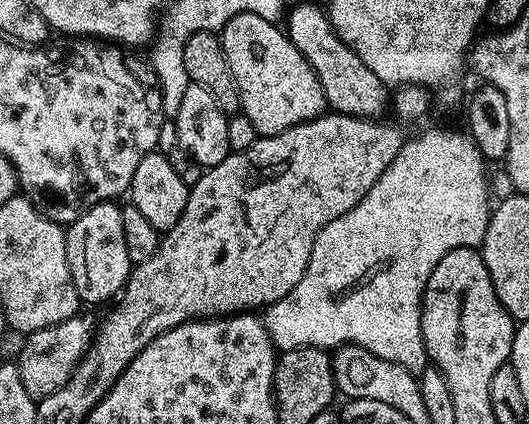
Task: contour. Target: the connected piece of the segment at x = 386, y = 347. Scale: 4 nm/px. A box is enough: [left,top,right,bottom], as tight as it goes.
[261,164,493,374]

